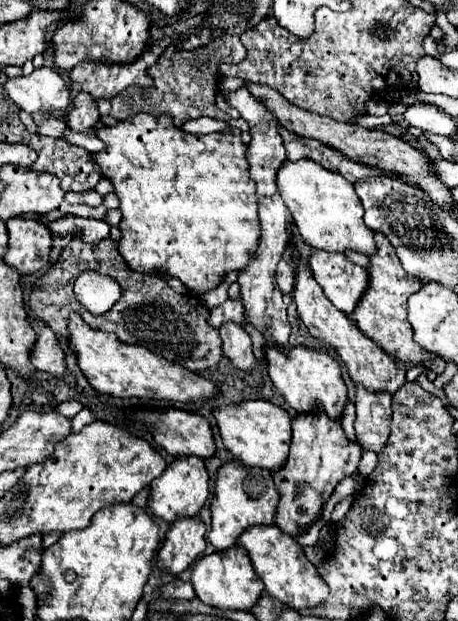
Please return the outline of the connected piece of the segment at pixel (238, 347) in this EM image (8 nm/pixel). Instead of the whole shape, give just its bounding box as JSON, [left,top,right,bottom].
[219,322,255,370]

